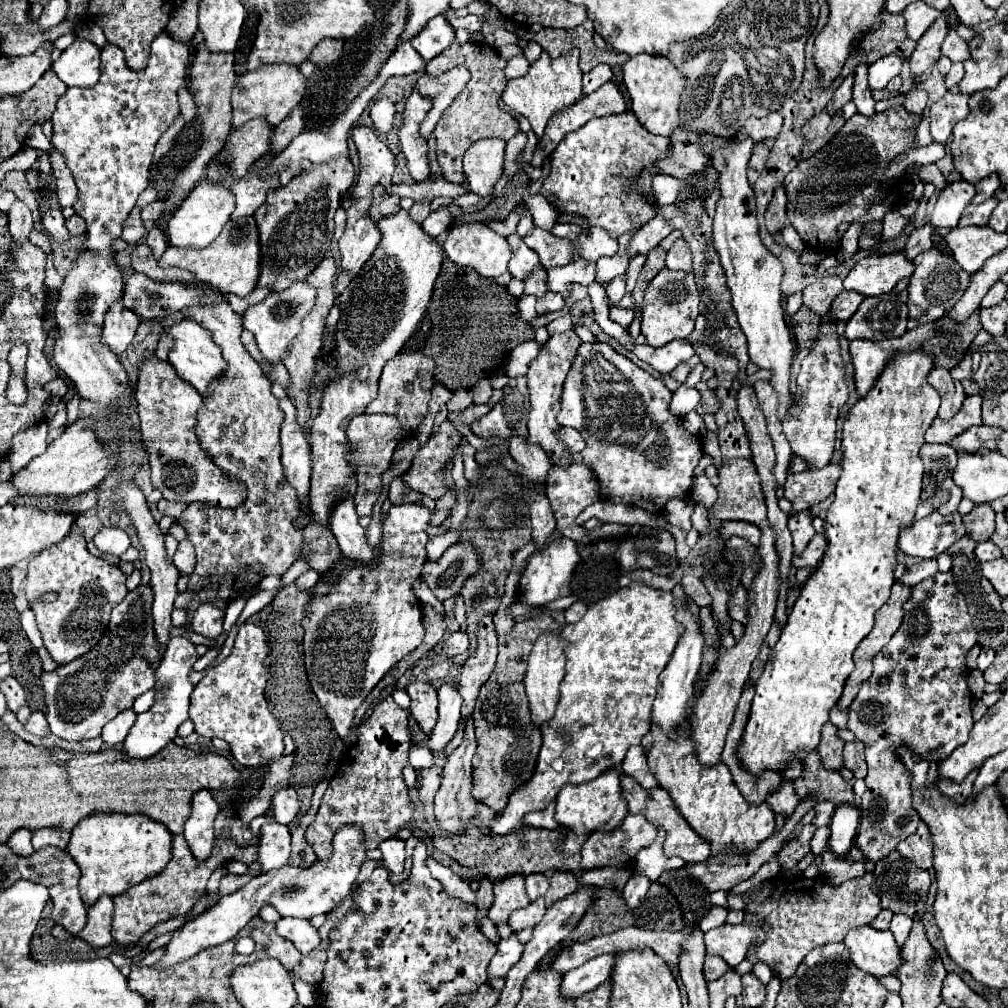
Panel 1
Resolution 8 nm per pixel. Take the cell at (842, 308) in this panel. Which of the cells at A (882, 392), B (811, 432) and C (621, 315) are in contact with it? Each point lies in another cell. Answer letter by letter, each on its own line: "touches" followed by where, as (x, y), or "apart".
A: apart
B: touches (832, 316)
C: apart

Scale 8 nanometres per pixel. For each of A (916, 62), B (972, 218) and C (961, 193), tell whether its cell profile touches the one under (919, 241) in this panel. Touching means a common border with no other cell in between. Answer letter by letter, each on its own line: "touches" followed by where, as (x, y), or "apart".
A: apart
B: apart
C: touches (931, 224)

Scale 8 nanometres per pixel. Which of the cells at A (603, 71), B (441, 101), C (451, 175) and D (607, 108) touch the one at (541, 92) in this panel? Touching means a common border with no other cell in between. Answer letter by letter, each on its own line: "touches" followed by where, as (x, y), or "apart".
A: touches (582, 83)
B: apart
C: touches (504, 89)
D: touches (554, 113)

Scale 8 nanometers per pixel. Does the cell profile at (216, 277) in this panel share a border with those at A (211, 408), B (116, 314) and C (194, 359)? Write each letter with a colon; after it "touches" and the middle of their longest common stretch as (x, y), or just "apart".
A: touches (213, 288)
B: apart
C: apart

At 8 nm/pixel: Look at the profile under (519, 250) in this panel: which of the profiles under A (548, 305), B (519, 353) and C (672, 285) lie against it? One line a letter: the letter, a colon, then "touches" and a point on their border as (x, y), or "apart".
A: apart
B: apart
C: apart

